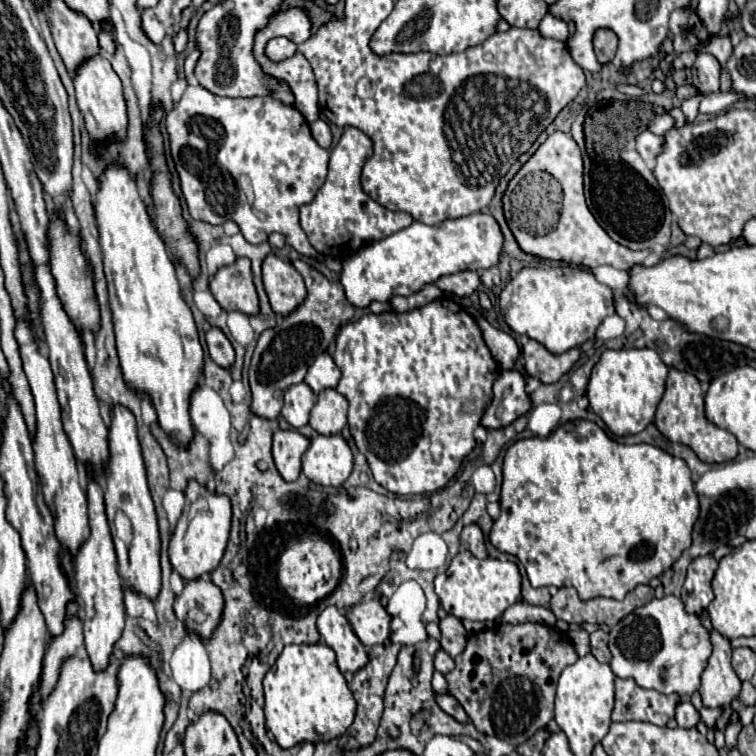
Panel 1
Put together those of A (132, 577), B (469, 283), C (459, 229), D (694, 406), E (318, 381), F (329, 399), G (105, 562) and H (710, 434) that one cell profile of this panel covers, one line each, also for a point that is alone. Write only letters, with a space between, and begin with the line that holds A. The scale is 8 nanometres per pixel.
A
B
C
D H
E
F
G

